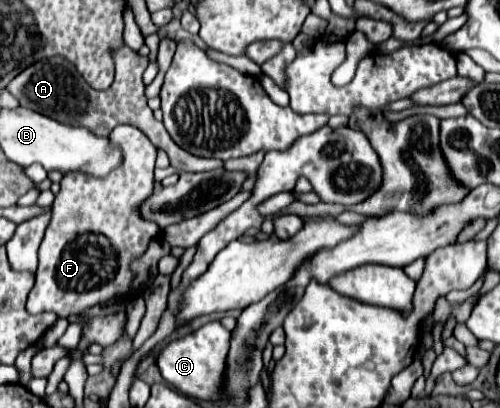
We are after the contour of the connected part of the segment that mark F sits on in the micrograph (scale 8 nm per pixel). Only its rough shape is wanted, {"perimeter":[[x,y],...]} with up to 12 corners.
{"perimeter":[[117,125],[105,177],[65,173],[29,313],[81,315],[161,237],[157,149]]}

